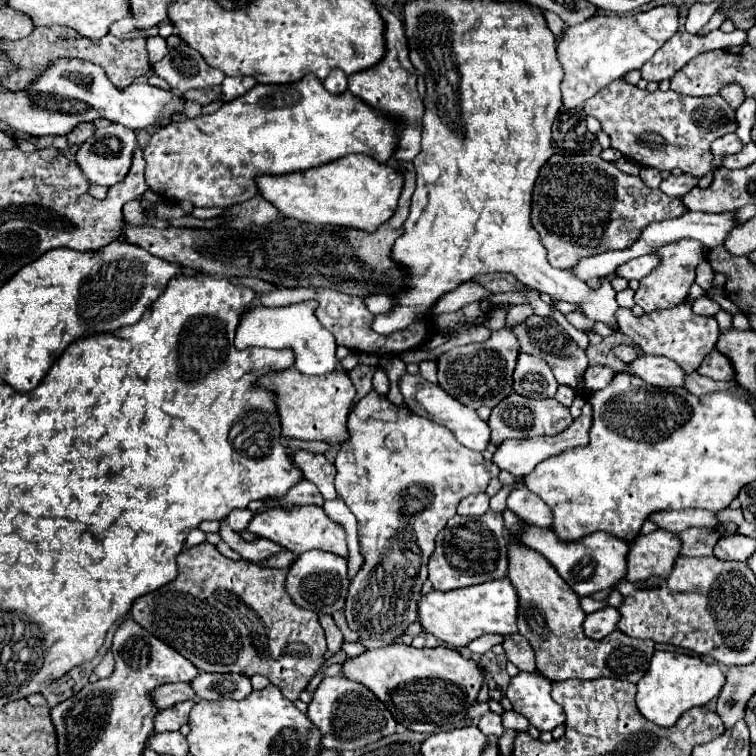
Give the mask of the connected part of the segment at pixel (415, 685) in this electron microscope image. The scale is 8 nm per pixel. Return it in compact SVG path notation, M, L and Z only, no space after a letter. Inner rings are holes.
M404 643L366 649L364 653L346 659L342 663L342 675L368 687L400 725L418 733L434 733L442 725L458 723L460 715L464 717L474 705L484 679L480 665L454 649L416 649Z

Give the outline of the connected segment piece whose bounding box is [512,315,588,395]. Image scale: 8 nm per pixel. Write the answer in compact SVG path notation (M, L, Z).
M540 315L530 317L526 323L512 327L512 331L516 333L518 341L520 341L520 349L524 353L532 353L532 355L540 355L542 359L548 361L548 365L552 367L552 373L556 377L556 381L560 385L568 385L576 391L576 395L580 393L580 377L588 367L588 357L584 353L584 349L580 349L578 345L574 347L570 335L554 321L554 319L546 319Z

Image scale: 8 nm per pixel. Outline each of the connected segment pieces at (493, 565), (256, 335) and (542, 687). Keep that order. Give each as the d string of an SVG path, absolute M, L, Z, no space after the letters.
M486 511L480 517L454 515L446 523L444 531L440 531L440 535L436 537L436 549L428 563L430 569L428 579L438 591L452 591L460 587L502 579L506 577L506 569L508 569L506 545L508 545L508 537L504 539L504 519L500 513Z
M304 301L288 307L262 307L256 305L254 309L248 309L242 315L242 321L238 325L236 333L236 347L268 347L268 349L292 349L296 355L294 367L304 375L324 375L336 369L336 343L332 335L318 323L314 311L318 303L316 301Z
M518 673L510 681L506 689L506 697L512 701L514 711L524 715L530 721L530 725L534 725L538 731L552 731L554 727L564 723L562 707L550 697L550 681L544 679L544 675L540 673Z

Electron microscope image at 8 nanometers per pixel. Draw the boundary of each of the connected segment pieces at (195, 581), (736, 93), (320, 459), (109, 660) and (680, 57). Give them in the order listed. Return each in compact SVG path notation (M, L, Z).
M204 541L202 545L184 549L178 555L178 577L172 583L136 599L130 607L130 617L154 637L190 659L200 671L244 673L248 677L264 675L290 701L296 701L324 663L326 639L318 623L318 615L296 607L292 599L288 599L288 593L284 593L286 573L288 569L266 567L246 559L232 561L224 557L216 545Z
M728 83L728 85L724 85L724 87L720 89L720 95L728 101L728 105L730 105L732 109L738 109L738 107L742 105L742 101L744 101L744 91L742 91L742 87L740 87L738 83Z
M296 451L294 463L302 469L304 479L312 481L324 499L336 499L336 487L334 487L334 475L336 467L326 459L326 455L320 453L308 453L308 451Z
M108 649L106 655L104 655L104 659L96 665L94 673L96 673L98 679L104 679L104 677L108 677L112 671L114 671L114 657L112 657L112 651Z
M720 29L710 31L708 35L690 35L690 33L676 33L672 39L668 39L660 51L656 51L652 55L652 59L648 59L648 63L644 63L644 67L640 69L642 79L646 81L664 81L664 79L672 79L692 57L706 53L706 51L714 51L714 49L726 49L726 47L734 47L746 41L746 33L740 29L734 29L730 33L724 33Z

